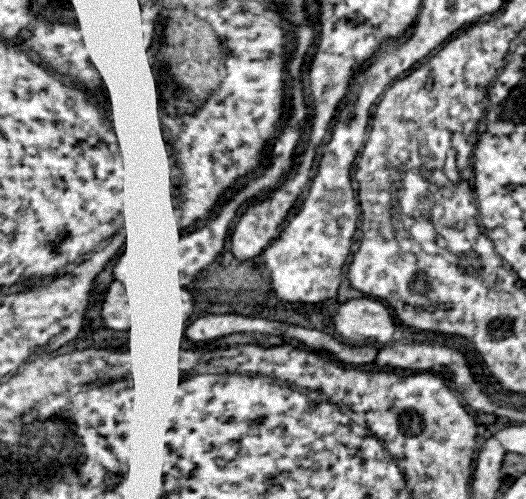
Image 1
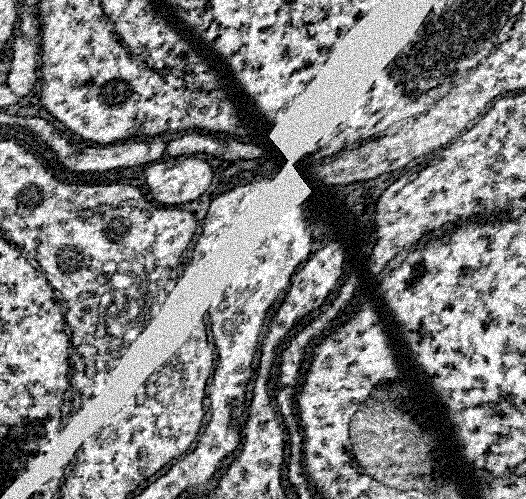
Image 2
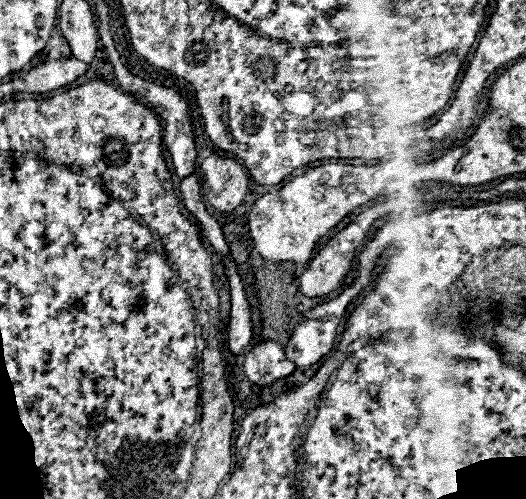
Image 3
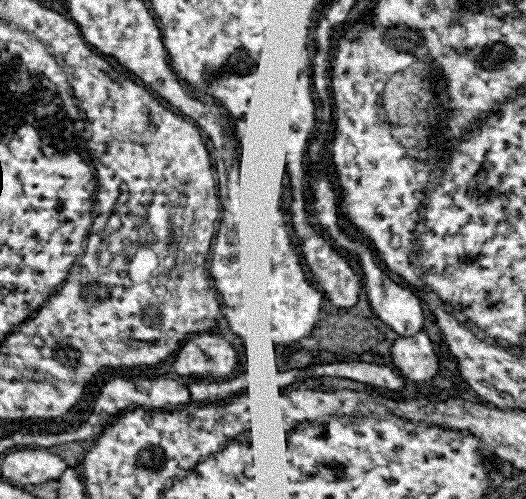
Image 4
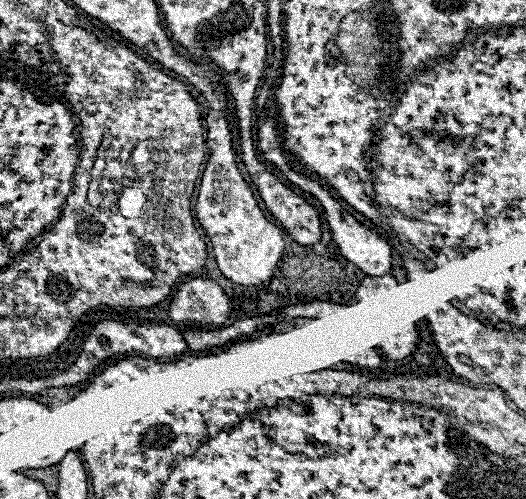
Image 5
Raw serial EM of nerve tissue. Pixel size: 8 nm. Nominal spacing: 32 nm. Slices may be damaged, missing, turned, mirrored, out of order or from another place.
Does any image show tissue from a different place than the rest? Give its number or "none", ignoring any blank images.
none

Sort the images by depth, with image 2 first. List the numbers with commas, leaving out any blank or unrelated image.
2, 1, 3, 4, 5

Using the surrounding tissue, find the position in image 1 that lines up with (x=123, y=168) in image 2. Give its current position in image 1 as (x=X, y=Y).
(x=412, y=343)

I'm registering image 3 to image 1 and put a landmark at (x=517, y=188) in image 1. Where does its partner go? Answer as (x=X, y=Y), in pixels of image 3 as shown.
(x=331, y=2)

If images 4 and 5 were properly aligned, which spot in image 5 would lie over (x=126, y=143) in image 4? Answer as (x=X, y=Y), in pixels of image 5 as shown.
(x=112, y=95)

